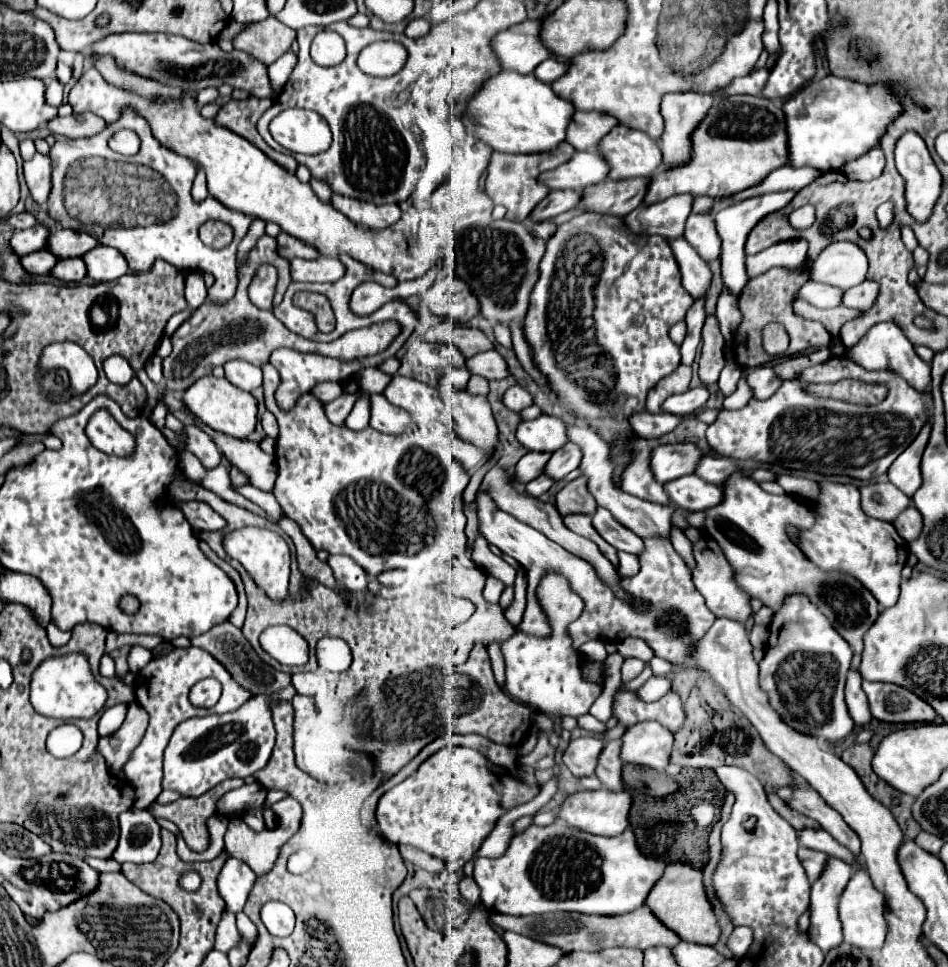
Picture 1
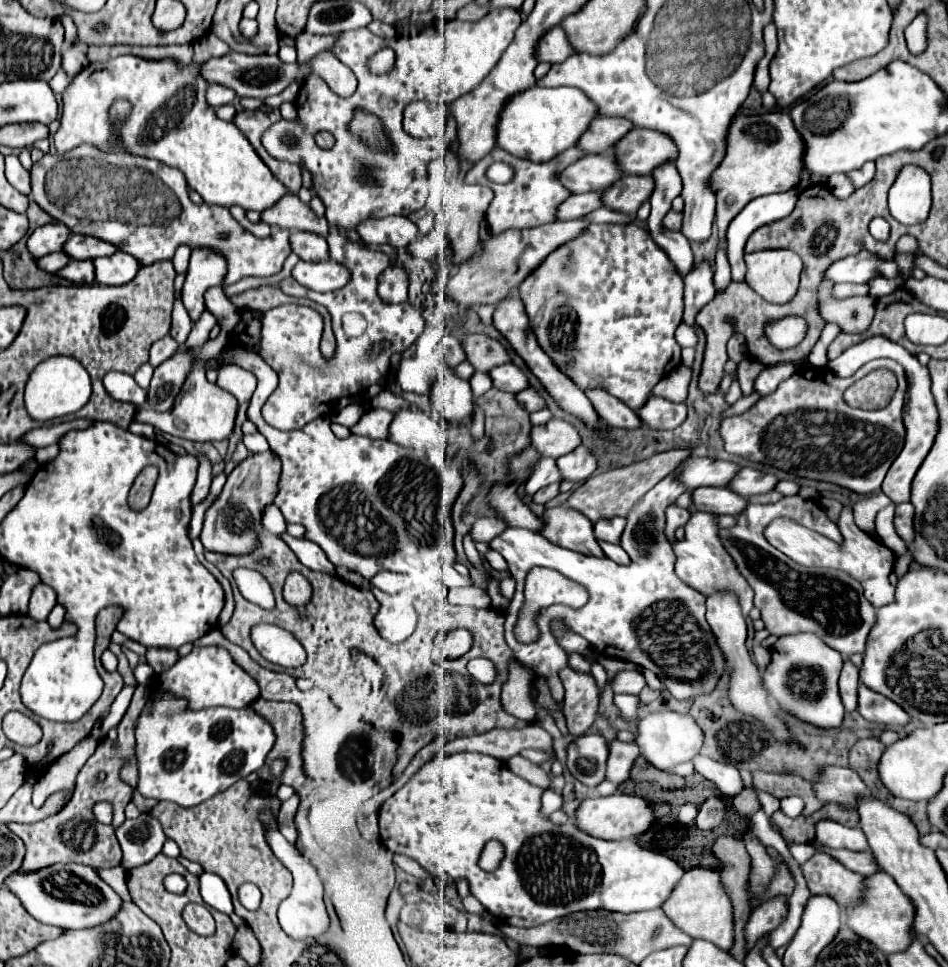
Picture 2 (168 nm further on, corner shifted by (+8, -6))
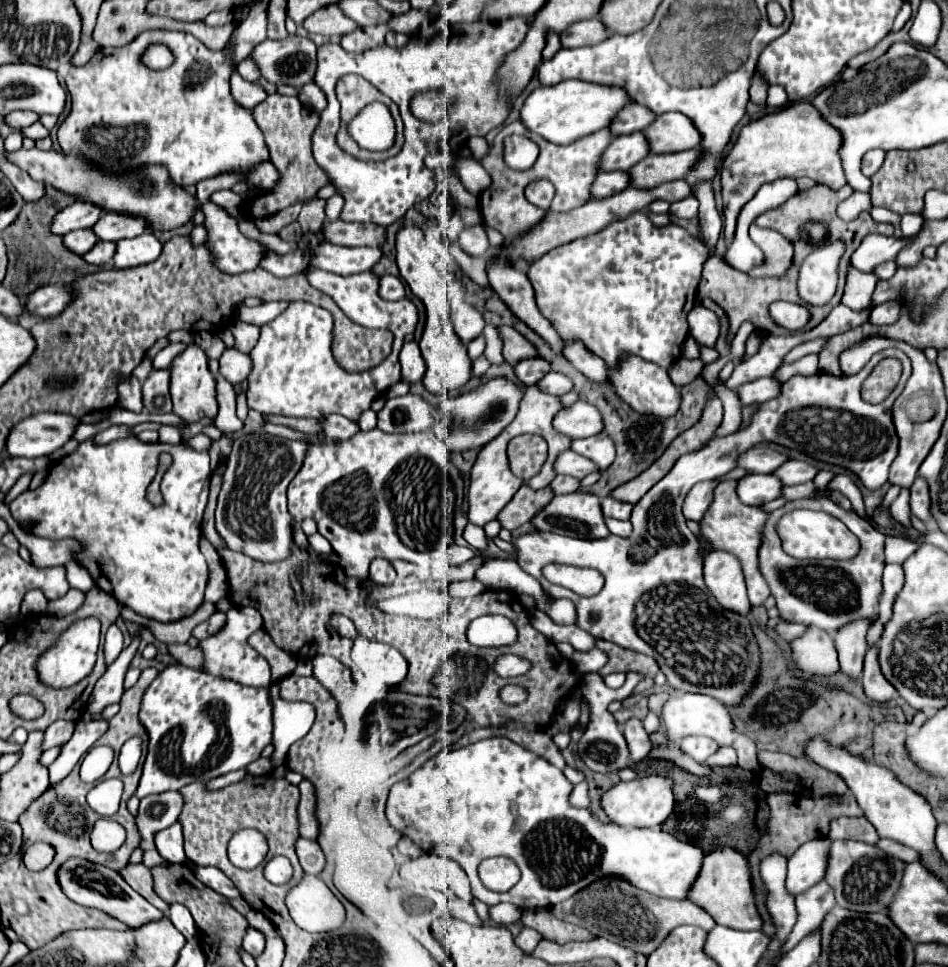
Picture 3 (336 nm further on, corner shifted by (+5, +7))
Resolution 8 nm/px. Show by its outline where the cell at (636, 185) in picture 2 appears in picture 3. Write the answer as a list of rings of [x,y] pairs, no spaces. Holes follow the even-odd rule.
[[[696,148],[684,152],[672,152],[672,154],[648,154],[648,158],[638,162],[630,170],[632,186],[654,188],[662,182],[684,178],[700,156],[702,152]]]

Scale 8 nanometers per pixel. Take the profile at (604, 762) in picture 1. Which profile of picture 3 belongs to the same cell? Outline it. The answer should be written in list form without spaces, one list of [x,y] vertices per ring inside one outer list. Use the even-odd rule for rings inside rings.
[[[630,718],[626,722],[624,736],[626,736],[626,742],[628,742],[628,748],[630,748],[630,754],[632,754],[634,762],[640,762],[650,754],[652,742],[650,742],[648,732],[644,730],[644,726],[638,718]]]

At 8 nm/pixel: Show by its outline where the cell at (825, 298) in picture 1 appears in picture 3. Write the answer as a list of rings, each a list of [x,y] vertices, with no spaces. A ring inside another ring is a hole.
[[[890,260],[890,262],[884,262],[884,264],[880,264],[880,266],[874,270],[874,274],[880,274],[878,278],[880,278],[880,280],[886,280],[886,278],[892,278],[896,270],[898,270],[898,264],[896,264],[896,260]]]

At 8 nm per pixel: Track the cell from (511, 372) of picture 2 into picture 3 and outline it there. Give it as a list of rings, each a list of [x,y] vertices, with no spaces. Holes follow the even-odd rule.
[[[526,358],[526,360],[518,362],[514,366],[514,370],[516,370],[516,376],[522,384],[532,386],[538,380],[542,380],[544,374],[550,372],[550,362],[546,362],[544,358]]]

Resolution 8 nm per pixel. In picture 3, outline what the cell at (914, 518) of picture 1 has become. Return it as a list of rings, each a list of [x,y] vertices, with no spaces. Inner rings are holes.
[[[916,478],[910,492],[912,492],[912,496],[910,496],[912,514],[918,516],[920,520],[928,522],[930,520],[930,488],[928,488],[928,482],[924,478]]]

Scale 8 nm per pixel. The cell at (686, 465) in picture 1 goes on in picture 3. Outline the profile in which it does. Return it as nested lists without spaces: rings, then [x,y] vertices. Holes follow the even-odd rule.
[[[756,446],[738,458],[738,466],[748,468],[752,472],[760,472],[760,474],[772,474],[774,470],[778,470],[778,466],[786,464],[786,460],[788,458],[784,454],[780,454],[772,448]]]

